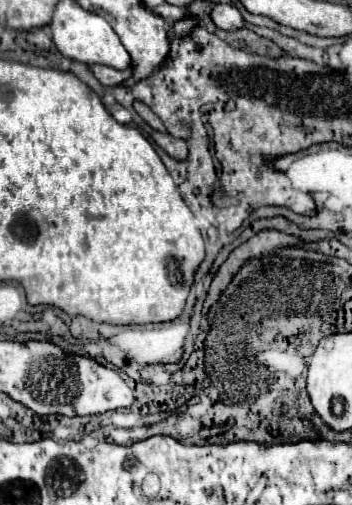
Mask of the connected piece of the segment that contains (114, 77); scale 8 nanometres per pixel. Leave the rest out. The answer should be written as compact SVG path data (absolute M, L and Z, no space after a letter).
M131 63L127 69L119 71L119 69L113 69L113 67L107 67L107 65L91 65L91 71L93 75L99 79L101 85L121 85L125 83L127 79L133 77L133 71L135 71L135 65Z

